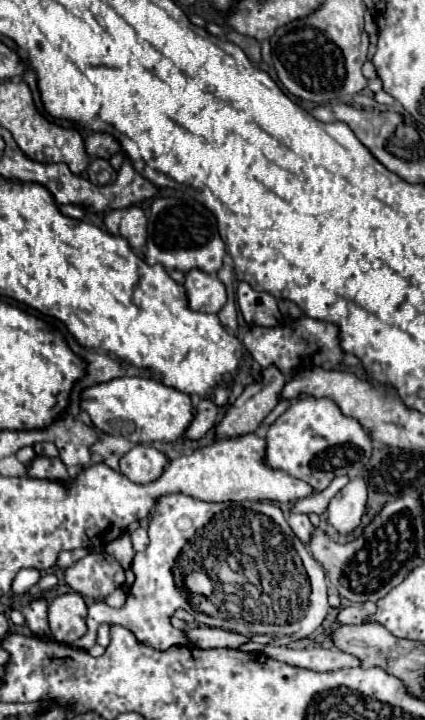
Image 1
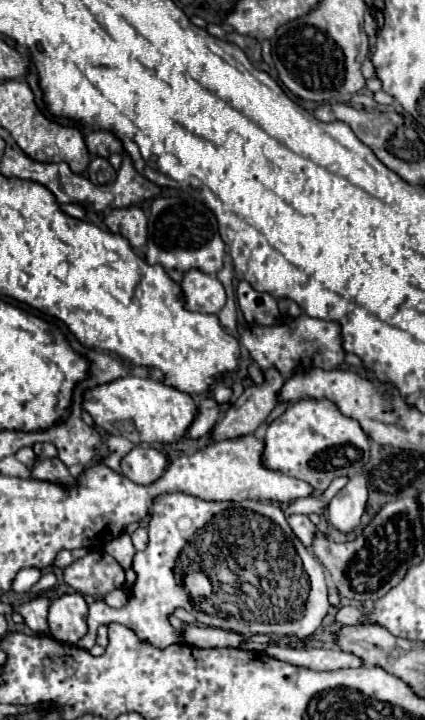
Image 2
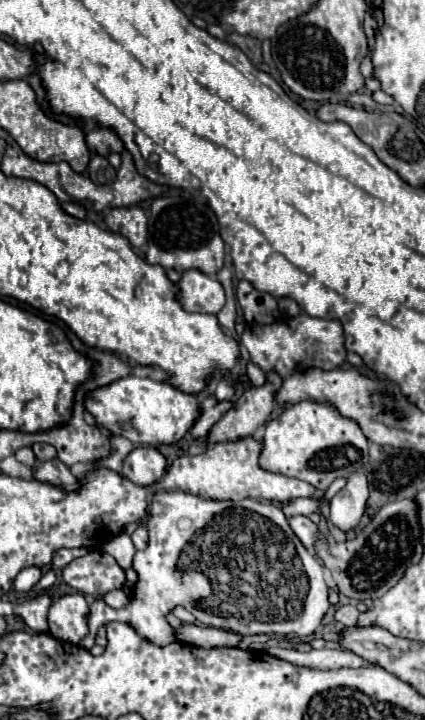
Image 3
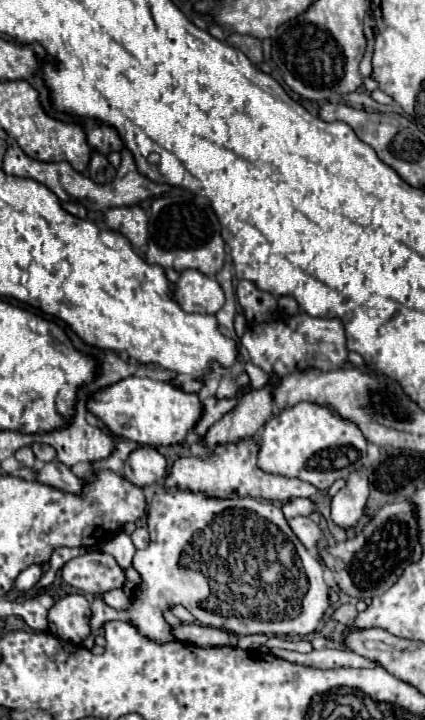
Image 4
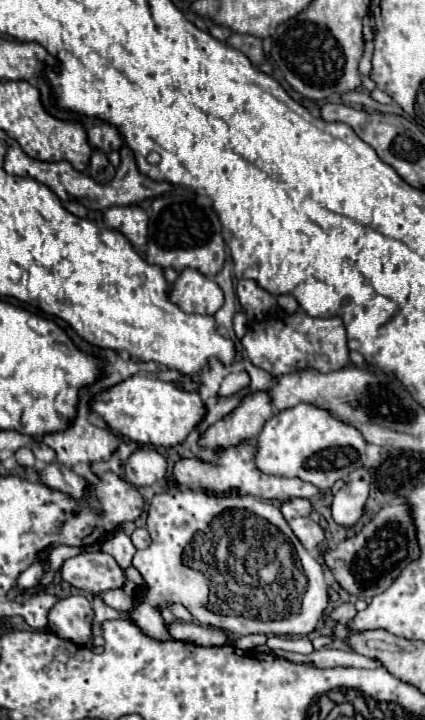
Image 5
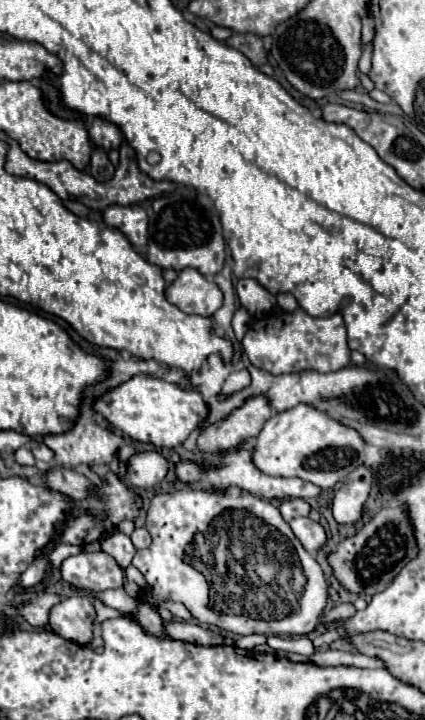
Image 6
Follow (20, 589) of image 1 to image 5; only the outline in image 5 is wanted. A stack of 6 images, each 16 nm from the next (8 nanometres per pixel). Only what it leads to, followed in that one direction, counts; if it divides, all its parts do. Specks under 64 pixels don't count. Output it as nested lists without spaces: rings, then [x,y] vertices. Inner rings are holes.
[[[36,560],[36,564],[32,564],[28,570],[24,570],[20,574],[18,586],[20,588],[32,588],[32,586],[36,586],[42,580],[42,576],[44,576],[46,564],[48,564],[48,560]]]

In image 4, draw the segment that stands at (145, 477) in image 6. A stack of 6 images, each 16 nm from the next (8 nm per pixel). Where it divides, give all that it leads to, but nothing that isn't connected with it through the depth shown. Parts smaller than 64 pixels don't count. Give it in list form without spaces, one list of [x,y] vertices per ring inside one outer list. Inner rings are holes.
[[[140,446],[124,462],[124,478],[134,486],[150,486],[166,476],[166,458],[156,448]]]

